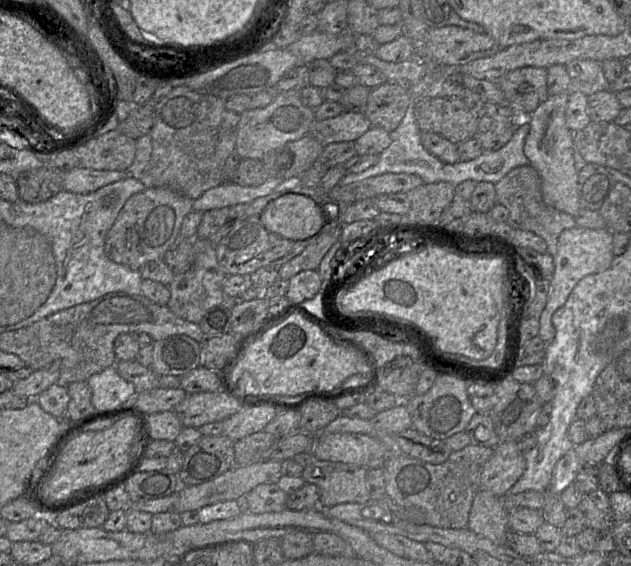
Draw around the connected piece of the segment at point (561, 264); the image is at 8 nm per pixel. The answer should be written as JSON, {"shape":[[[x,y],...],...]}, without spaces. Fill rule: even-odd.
{"shape":[[[574,227],[564,230],[558,239],[558,249],[553,256],[554,272],[549,279],[549,293],[547,304],[540,316],[538,336],[546,343],[555,337],[555,329],[552,324],[553,314],[567,301],[570,293],[577,283],[591,274],[601,273],[607,270],[614,259],[613,232],[609,229],[589,229]]]}

